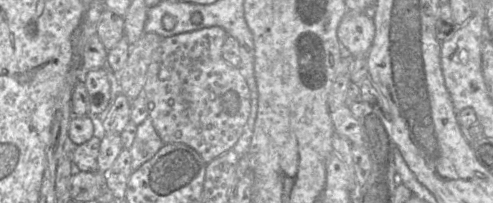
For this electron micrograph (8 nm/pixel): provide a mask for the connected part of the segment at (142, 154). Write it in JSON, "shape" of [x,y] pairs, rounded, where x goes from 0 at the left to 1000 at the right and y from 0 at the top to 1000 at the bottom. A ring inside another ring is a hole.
{"shape":[[[302,576],[278,616],[272,695],[260,734],[268,778],[270,842],[306,783],[331,714],[333,700],[323,675]]]}

